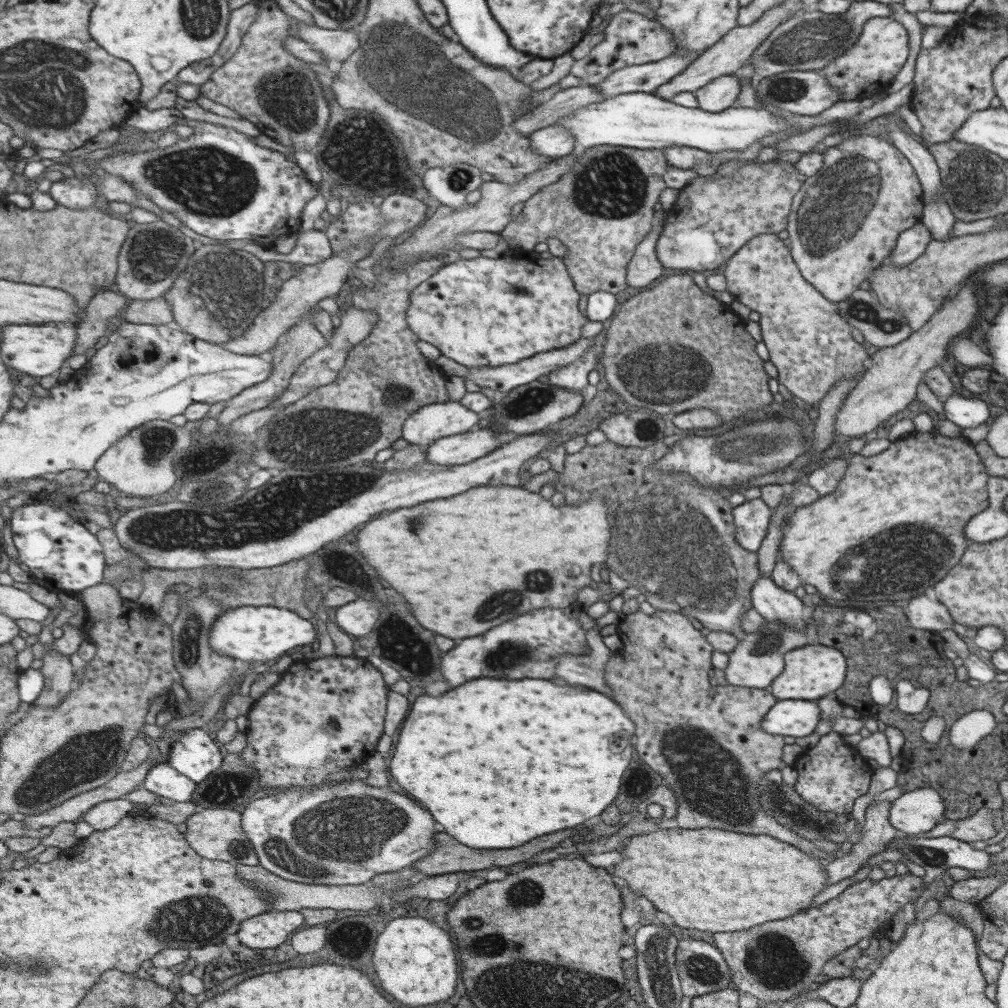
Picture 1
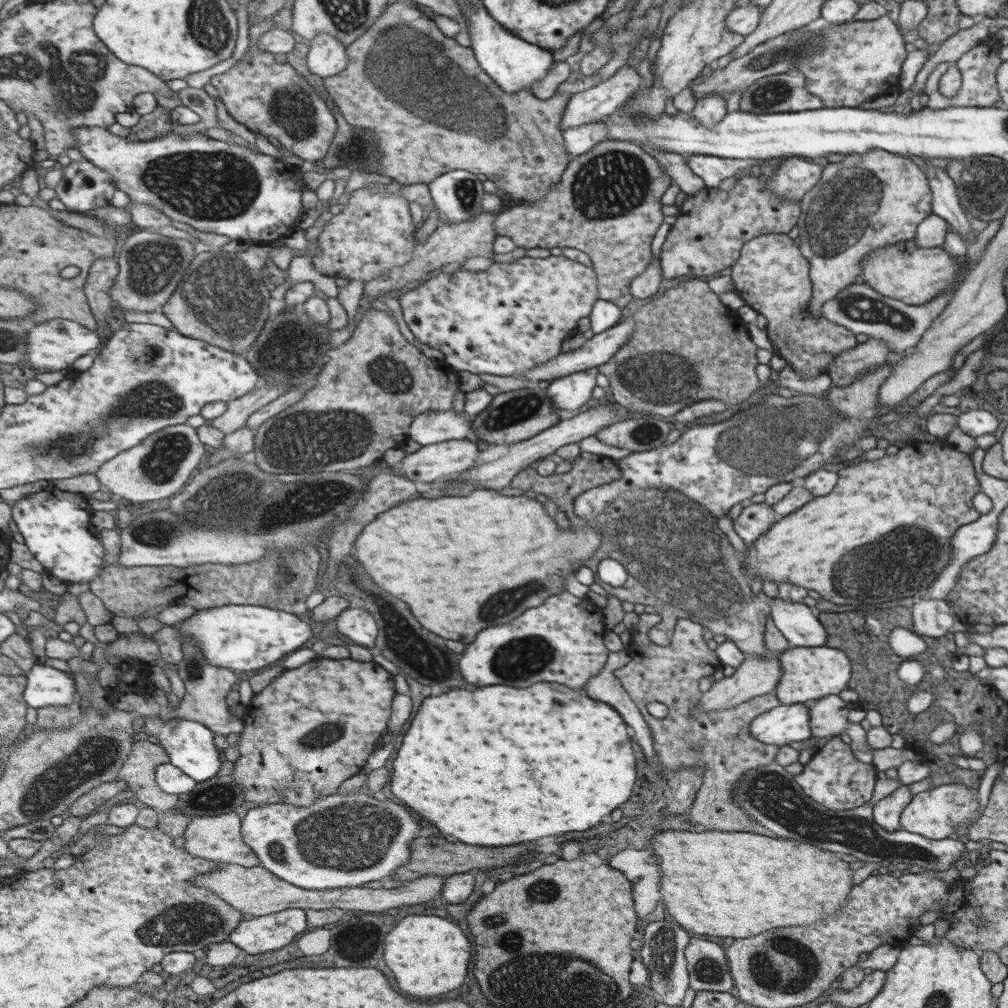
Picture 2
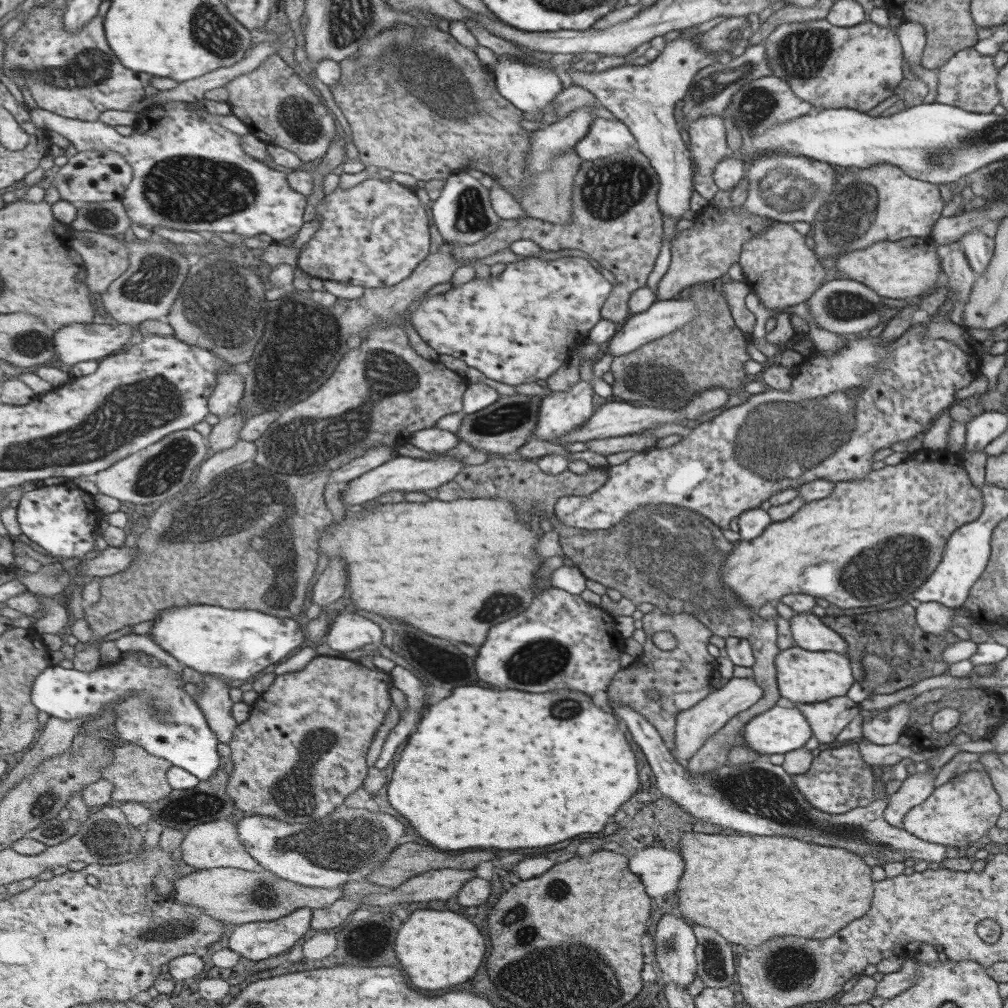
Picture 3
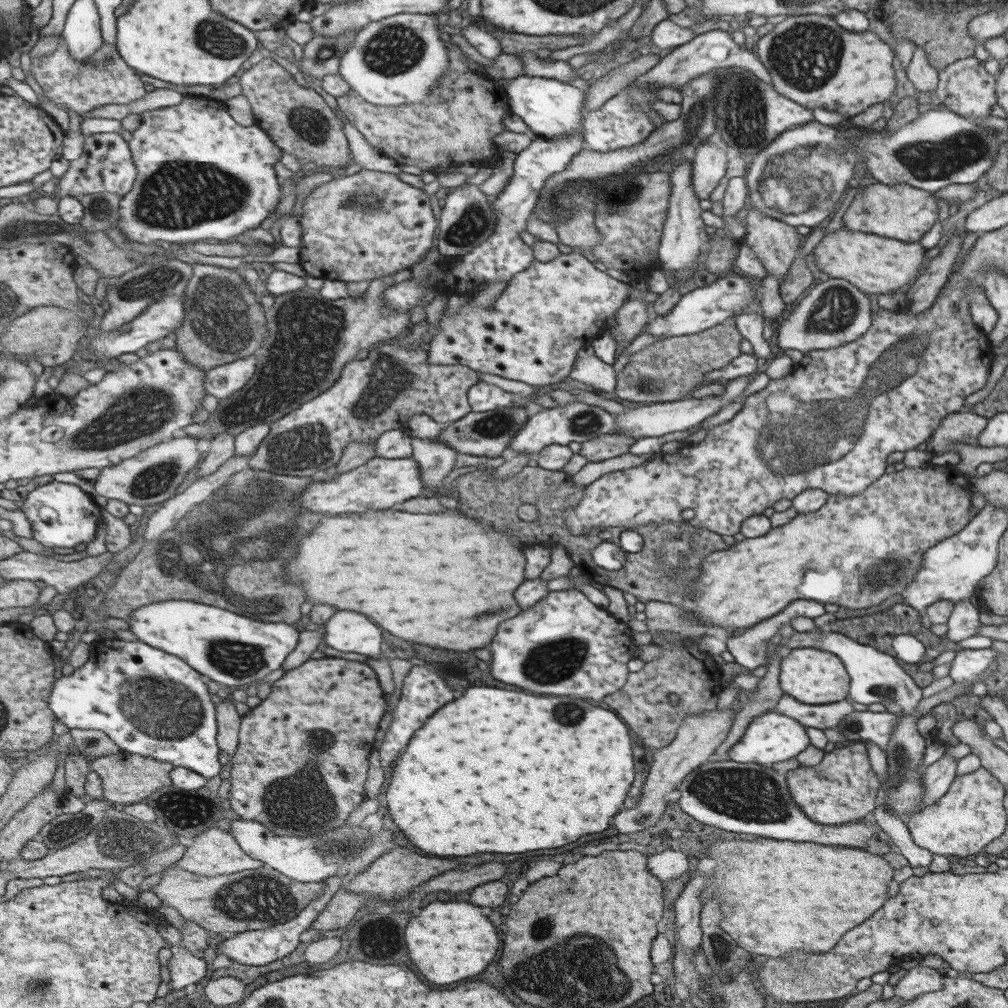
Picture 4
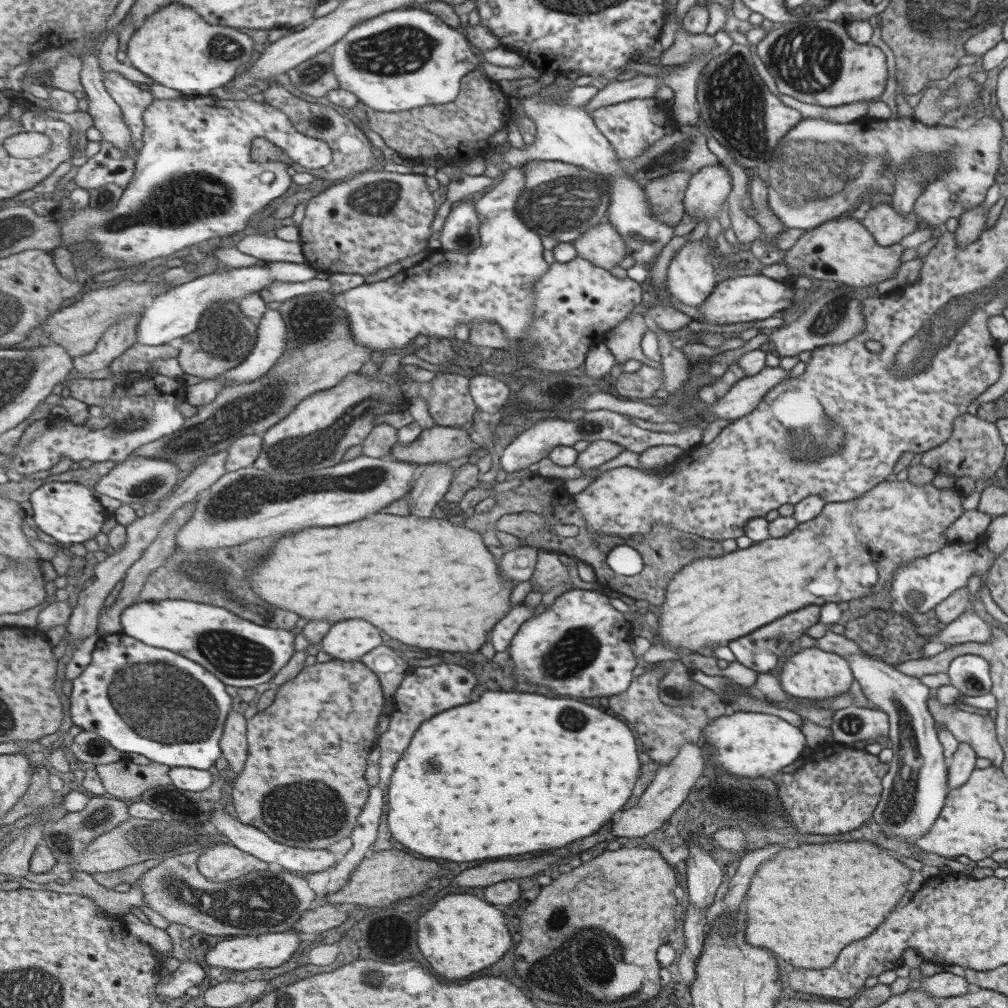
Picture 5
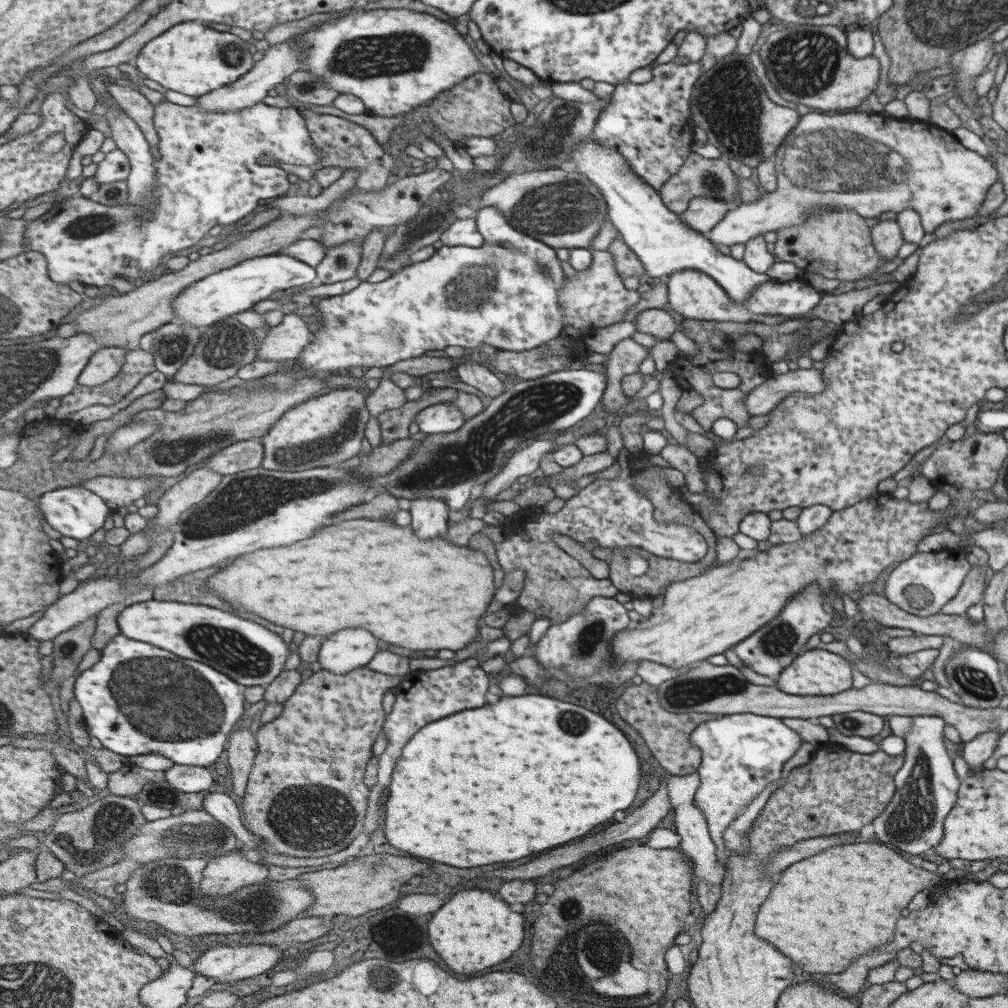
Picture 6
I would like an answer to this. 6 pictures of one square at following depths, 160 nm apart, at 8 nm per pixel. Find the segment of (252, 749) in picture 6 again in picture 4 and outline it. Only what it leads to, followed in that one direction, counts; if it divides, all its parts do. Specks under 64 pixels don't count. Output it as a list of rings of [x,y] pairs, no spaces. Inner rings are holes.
[[[224,694],[222,696],[223,702],[217,704],[218,745],[231,757],[234,757],[239,748],[243,716],[237,712],[231,696]]]

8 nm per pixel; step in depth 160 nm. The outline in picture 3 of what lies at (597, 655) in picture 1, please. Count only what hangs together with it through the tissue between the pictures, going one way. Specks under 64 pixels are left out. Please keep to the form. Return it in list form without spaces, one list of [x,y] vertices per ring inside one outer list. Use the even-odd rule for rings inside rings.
[[[608,699],[610,708],[625,722],[633,742],[643,750],[657,790],[663,797],[671,799],[687,814],[720,828],[731,828],[741,834],[755,836],[789,836],[807,840],[821,846],[844,848],[859,856],[872,856],[885,862],[903,862],[907,858],[917,862],[927,860],[940,863],[947,848],[942,844],[931,844],[919,840],[900,827],[890,825],[882,816],[886,806],[883,798],[863,807],[853,808],[843,814],[821,812],[813,808],[799,793],[793,776],[767,759],[743,764],[725,764],[707,774],[690,775],[672,757],[669,748],[661,740],[655,728],[629,706]]]

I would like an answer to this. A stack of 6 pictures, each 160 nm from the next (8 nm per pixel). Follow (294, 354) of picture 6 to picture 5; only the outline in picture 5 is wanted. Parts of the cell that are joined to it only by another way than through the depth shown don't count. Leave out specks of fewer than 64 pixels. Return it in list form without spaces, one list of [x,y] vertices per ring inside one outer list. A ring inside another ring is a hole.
[[[267,310],[258,324],[258,342],[255,350],[243,364],[224,372],[218,378],[227,378],[223,387],[239,382],[255,382],[277,364],[288,345],[288,326],[280,312]]]

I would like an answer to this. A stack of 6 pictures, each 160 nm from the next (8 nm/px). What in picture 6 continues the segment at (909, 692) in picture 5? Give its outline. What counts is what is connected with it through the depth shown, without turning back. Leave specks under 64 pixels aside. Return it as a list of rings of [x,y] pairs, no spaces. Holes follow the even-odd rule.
[[[935,716],[910,718],[911,730],[903,739],[904,763],[895,774],[894,796],[872,825],[879,842],[909,854],[921,854],[942,842],[943,821],[956,801],[960,779],[953,771],[951,756],[943,744],[943,720]]]

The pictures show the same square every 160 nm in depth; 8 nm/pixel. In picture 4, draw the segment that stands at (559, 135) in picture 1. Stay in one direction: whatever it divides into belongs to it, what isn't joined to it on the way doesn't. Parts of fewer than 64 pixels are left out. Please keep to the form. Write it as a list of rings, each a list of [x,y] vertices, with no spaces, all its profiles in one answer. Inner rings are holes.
[[[617,94],[609,98],[598,109],[585,111],[583,118],[583,147],[599,152],[607,152],[639,144],[654,131],[654,124],[640,111],[638,106],[630,103],[625,94]]]

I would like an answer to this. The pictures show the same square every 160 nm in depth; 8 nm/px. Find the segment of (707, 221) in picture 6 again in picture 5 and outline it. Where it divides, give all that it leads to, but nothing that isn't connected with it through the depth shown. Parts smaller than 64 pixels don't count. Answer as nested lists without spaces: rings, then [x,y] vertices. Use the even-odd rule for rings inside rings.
[[[723,165],[702,167],[687,182],[685,212],[697,221],[721,217],[721,206],[730,189],[730,176]]]

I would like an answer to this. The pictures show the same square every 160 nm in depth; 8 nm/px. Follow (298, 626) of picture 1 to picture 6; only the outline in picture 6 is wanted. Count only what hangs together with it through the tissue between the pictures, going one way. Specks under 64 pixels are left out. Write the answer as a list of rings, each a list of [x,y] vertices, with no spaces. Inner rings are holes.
[[[150,600],[125,607],[118,615],[123,636],[159,648],[188,660],[203,661],[239,684],[267,688],[283,673],[291,650],[285,640],[265,626],[239,618],[231,612],[205,604]]]

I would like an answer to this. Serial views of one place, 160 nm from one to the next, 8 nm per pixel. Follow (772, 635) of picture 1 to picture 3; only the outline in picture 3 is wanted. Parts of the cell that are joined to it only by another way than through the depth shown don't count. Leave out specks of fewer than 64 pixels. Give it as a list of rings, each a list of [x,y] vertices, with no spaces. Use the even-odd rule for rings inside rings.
[[[731,678],[720,689],[711,692],[695,704],[695,708],[689,708],[687,711],[681,711],[677,715],[676,726],[674,728],[674,747],[671,755],[676,762],[682,766],[697,752],[700,746],[712,735],[721,729],[733,716],[747,710],[752,704],[755,704],[762,695],[761,689],[755,685],[755,682],[747,678]]]

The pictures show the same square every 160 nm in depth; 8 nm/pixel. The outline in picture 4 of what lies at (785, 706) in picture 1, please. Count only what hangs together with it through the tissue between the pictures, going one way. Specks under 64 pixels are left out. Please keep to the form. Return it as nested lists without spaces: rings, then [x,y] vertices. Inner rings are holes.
[[[773,710],[751,719],[745,734],[729,748],[727,753],[730,760],[735,762],[763,764],[771,767],[771,764],[775,762],[783,762],[783,760],[798,756],[807,746],[809,742],[801,724]]]

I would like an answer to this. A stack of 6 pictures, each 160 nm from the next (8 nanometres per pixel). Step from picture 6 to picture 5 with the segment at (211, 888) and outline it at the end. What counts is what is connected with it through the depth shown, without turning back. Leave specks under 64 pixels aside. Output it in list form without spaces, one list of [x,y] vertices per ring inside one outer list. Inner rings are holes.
[[[224,840],[201,852],[198,867],[202,874],[213,882],[235,880],[255,871],[272,868],[268,862],[243,852]]]

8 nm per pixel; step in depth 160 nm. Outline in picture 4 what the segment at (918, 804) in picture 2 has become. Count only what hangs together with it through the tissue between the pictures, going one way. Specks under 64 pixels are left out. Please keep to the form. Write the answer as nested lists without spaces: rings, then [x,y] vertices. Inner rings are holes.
[[[986,768],[953,779],[949,789],[933,804],[923,806],[906,821],[912,841],[919,847],[941,856],[975,856],[991,840],[999,838],[1005,828],[1005,811],[1001,805],[1005,789]]]

